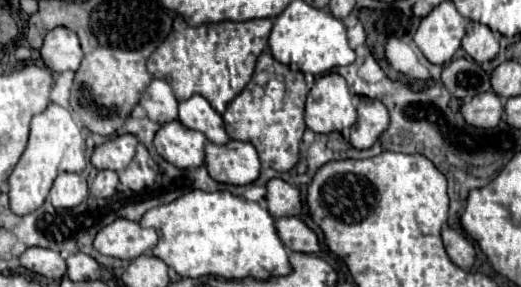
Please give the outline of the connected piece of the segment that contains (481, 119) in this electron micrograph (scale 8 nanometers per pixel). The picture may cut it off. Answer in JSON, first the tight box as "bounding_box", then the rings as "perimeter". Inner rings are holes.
{"bounding_box":[461,91,503,129],"perimeter":[[[489,91],[489,93],[475,95],[469,103],[463,103],[461,115],[473,127],[491,129],[499,125],[503,115],[503,105],[501,105],[501,99],[493,91]]]}

